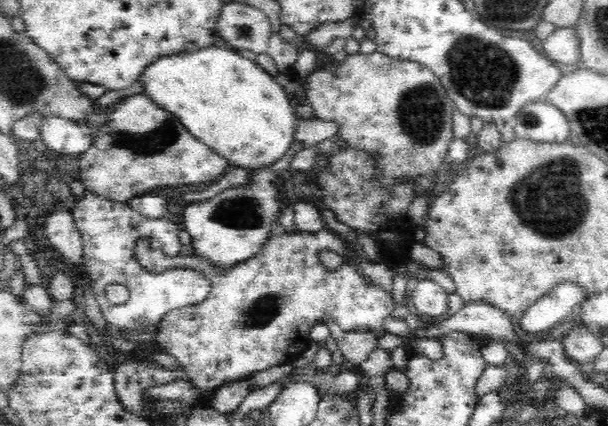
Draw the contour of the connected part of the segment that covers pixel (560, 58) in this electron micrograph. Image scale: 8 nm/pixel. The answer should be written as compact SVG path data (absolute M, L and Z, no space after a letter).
M575 27L557 28L543 41L544 56L563 68L574 68L580 64L581 43Z

